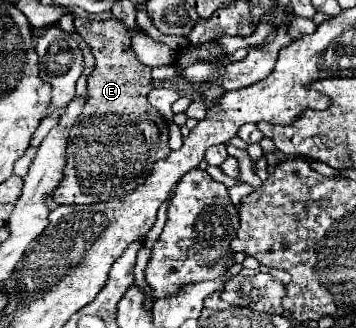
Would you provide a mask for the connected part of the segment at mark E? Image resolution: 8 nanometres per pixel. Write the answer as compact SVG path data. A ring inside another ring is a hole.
M110 17L110 19L106 19L106 21L74 19L74 29L76 29L76 33L78 33L80 37L84 37L84 41L88 43L88 47L92 49L92 55L94 55L94 59L96 59L96 65L94 65L94 71L92 71L90 77L88 77L88 101L86 101L84 113L82 113L84 119L78 119L76 125L72 127L72 131L70 131L70 141L68 141L68 163L66 163L64 179L62 179L60 187L54 191L54 197L52 197L52 199L54 199L58 205L92 205L92 203L104 203L106 199L120 199L120 197L132 193L136 185L144 183L144 179L148 177L148 171L152 171L152 163L164 159L172 149L168 147L168 123L166 123L166 119L148 103L148 97L146 97L148 91L152 89L152 85L150 85L150 81L152 81L150 71L152 71L152 69L150 69L150 67L144 67L144 65L136 59L136 53L134 53L134 49L132 49L132 39L130 39L128 27L126 27L120 19Z

